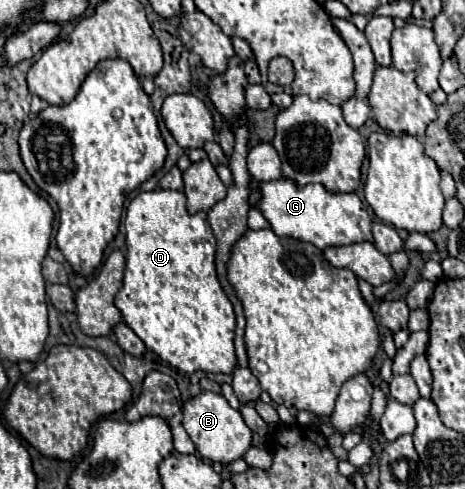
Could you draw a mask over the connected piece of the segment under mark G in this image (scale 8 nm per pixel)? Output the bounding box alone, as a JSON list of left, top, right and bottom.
[255,178,373,250]

